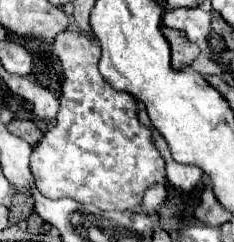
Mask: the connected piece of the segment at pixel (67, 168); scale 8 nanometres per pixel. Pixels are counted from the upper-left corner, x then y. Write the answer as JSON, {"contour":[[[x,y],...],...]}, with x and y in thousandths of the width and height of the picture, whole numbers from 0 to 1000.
{"contour":[[[261,132],[244,157],[235,157],[235,182],[226,182],[226,223],[252,240],[261,256],[261,281],[269,281],[269,306],[278,306],[278,331],[269,331],[269,380],[252,405],[256,442],[244,471],[244,512],[235,529],[218,529],[209,545],[192,545],[184,579],[141,612],[141,636],[132,636],[132,707],[150,736],[154,769],[162,785],[214,822],[252,822],[269,814],[303,818],[346,835],[346,843],[406,843],[406,851],[449,851],[449,868],[594,868],[603,851],[603,826],[611,826],[611,802],[628,777],[645,777],[654,760],[705,760],[714,736],[705,736],[705,669],[654,587],[654,554],[628,521],[611,521],[585,488],[585,421],[560,388],[534,388],[534,380],[500,380],[483,372],[449,331],[440,314],[423,306],[415,289],[415,256],[423,256],[423,231],[432,231],[432,198],[423,198],[423,174],[346,140],[346,132]]]}

